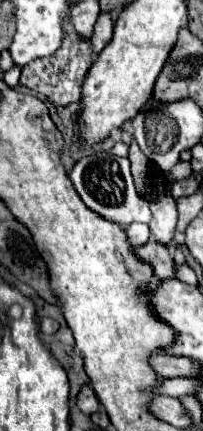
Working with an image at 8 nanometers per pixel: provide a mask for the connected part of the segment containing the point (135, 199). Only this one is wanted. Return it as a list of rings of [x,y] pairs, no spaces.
[[[93,152],[93,154],[81,158],[73,166],[69,178],[71,178],[77,194],[81,196],[81,200],[99,216],[103,216],[111,222],[117,222],[121,226],[129,226],[131,222],[147,224],[151,220],[149,204],[145,204],[145,200],[135,192],[127,158],[119,158],[111,152]]]

